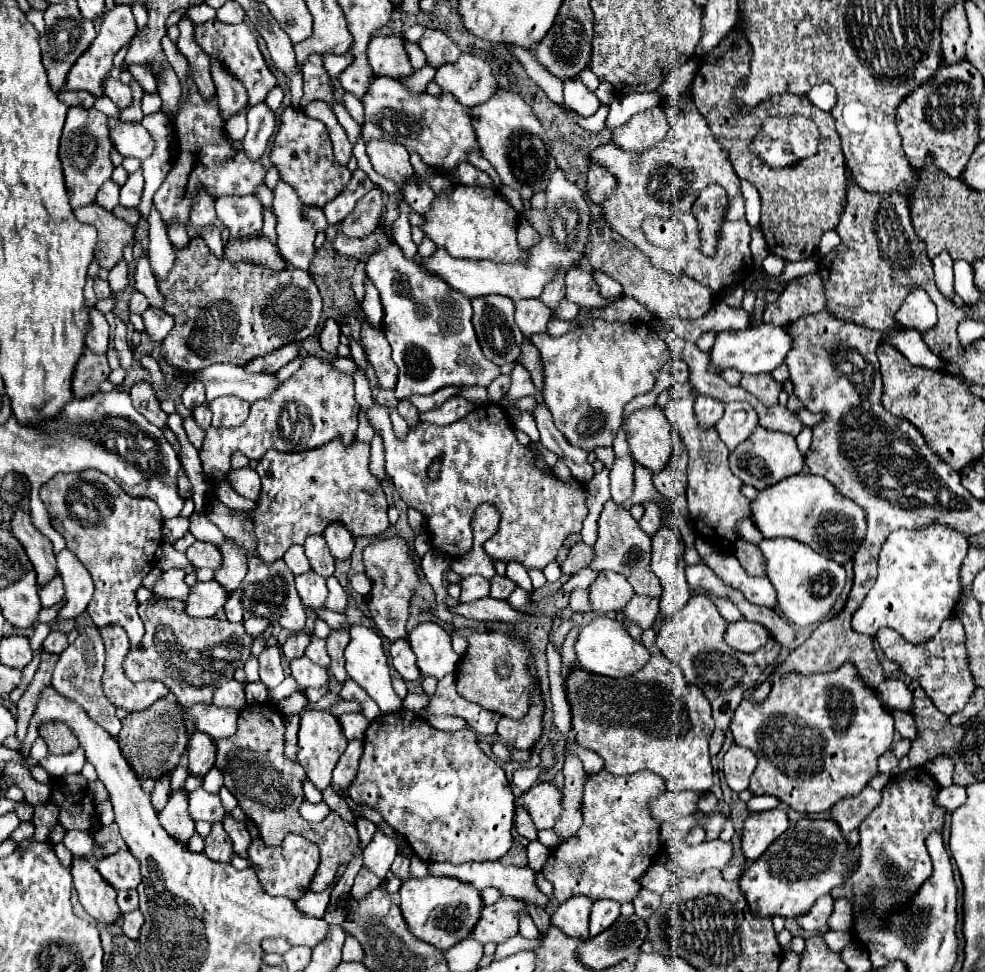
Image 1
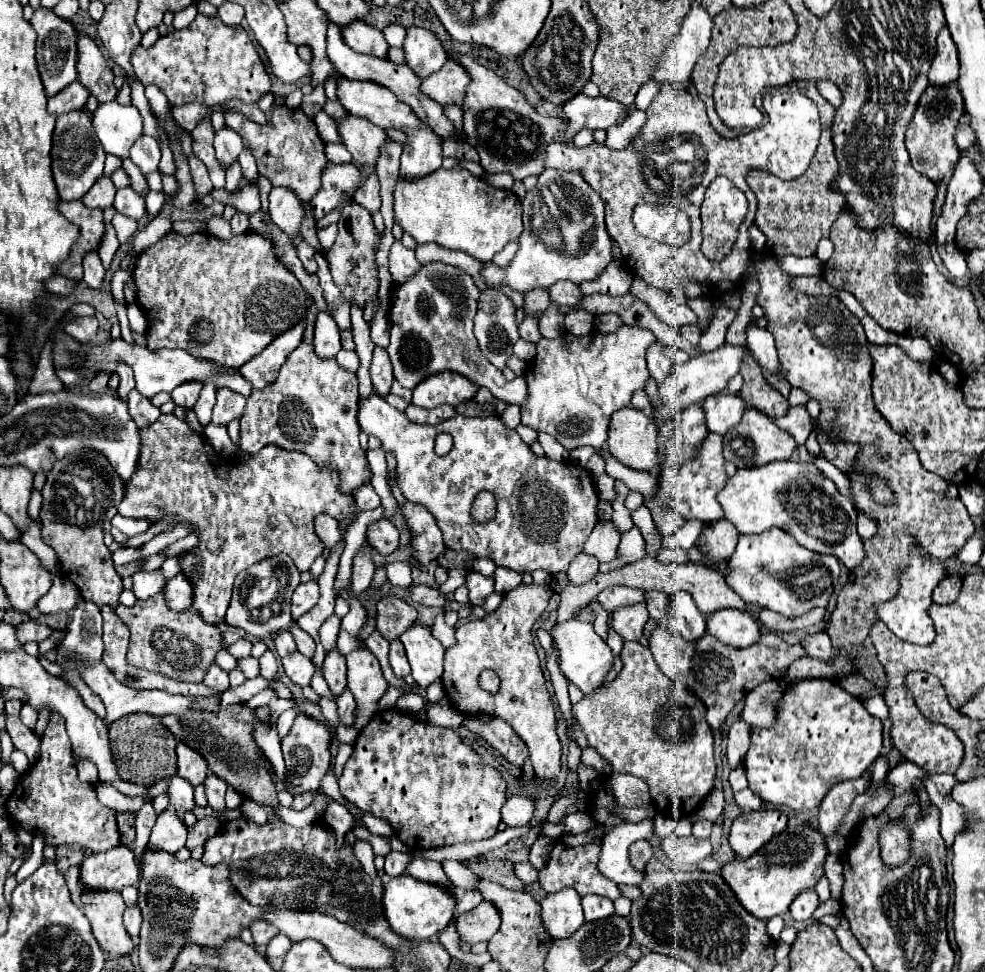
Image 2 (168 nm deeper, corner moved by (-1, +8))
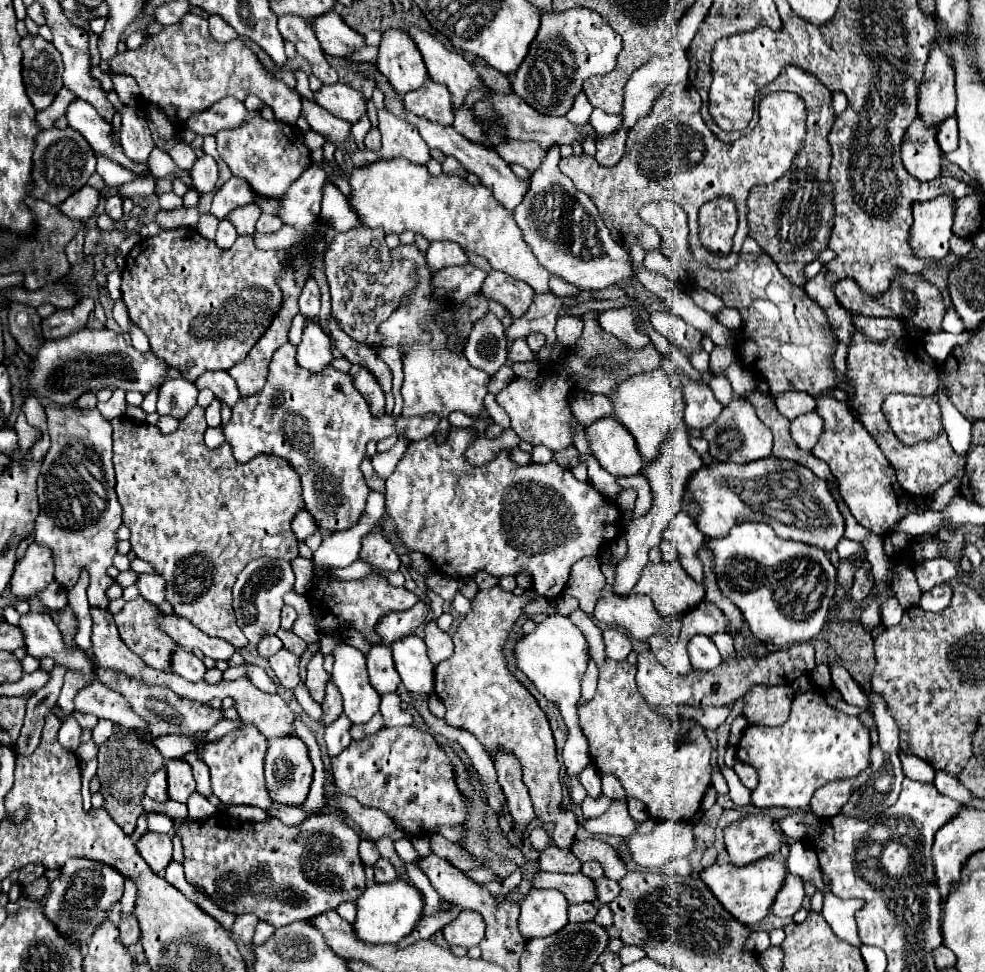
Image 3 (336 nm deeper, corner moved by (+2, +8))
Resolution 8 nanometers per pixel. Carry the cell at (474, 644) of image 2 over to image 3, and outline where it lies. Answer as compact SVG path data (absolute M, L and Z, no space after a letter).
M499 586L481 590L473 600L473 612L465 616L453 634L455 654L435 668L435 694L447 706L447 724L475 734L489 754L493 754L495 746L501 746L521 760L523 782L529 788L537 818L543 824L555 824L553 840L559 848L571 848L579 824L575 812L563 810L559 804L563 788L559 782L559 762L555 758L555 740L549 720L533 694L509 672L505 658L505 644L517 618L523 616L523 608L537 598L541 596L537 596L533 588L525 590L521 596L505 592Z

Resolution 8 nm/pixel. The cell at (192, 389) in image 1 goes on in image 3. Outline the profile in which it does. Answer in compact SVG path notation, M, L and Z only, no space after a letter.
M185 378L167 380L159 388L157 412L161 416L169 414L175 418L183 418L197 404L197 394L199 394L199 390L195 388L195 384Z

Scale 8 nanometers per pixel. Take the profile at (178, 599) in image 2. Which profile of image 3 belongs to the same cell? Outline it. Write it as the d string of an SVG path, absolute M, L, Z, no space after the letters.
M141 574L137 580L137 586L139 586L139 594L147 602L155 606L161 606L165 602L165 578L157 574Z

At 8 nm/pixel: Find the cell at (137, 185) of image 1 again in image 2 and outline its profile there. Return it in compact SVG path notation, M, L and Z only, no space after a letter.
M122 188L116 192L116 198L114 198L114 204L116 212L120 214L126 214L134 220L140 220L146 212L146 204L144 204L144 198L140 194L136 194L132 188Z

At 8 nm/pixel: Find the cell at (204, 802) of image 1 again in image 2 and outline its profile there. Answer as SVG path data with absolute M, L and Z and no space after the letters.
M176 774L170 778L166 796L170 798L170 806L178 814L184 814L196 806L194 804L194 788L190 784L184 784L184 780L180 780L180 776L176 776Z

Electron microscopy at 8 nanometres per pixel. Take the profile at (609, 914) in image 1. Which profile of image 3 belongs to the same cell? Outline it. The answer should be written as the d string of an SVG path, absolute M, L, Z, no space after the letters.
M591 902L569 906L569 922L587 922L597 916L597 908Z

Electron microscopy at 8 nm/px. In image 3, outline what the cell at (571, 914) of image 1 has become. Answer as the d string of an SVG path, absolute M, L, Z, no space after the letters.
M533 888L521 902L519 930L525 938L545 938L559 932L567 922L569 902L561 892Z

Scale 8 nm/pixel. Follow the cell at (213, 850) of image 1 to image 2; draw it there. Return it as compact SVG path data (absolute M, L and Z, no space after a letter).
M206 816L202 820L198 820L194 826L188 828L188 840L186 840L186 848L190 850L190 856L194 860L198 860L198 856L202 856L202 846L204 840L212 838L214 832L220 830L220 820L216 816Z

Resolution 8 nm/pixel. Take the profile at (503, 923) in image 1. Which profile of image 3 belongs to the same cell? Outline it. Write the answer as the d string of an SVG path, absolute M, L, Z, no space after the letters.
M463 910L451 924L443 928L443 938L449 946L477 946L485 938L485 920L477 912Z

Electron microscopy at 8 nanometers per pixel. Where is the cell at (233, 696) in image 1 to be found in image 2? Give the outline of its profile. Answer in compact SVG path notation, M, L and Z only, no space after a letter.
M210 664L210 668L206 670L206 674L204 674L204 684L210 686L210 688L214 688L214 690L218 690L220 694L230 688L230 684L228 684L228 674L226 674L224 670L220 670L216 664Z

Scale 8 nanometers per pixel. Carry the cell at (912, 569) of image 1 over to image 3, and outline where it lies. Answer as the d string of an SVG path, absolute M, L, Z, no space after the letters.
M889 598L881 604L881 624L883 626L897 626L897 622L901 622L903 616L903 608L899 604L897 598Z

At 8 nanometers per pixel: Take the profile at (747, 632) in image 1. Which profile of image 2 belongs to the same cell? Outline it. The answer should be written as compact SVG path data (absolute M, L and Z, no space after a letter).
M722 608L706 616L706 632L724 644L746 648L760 638L758 622L742 610Z

